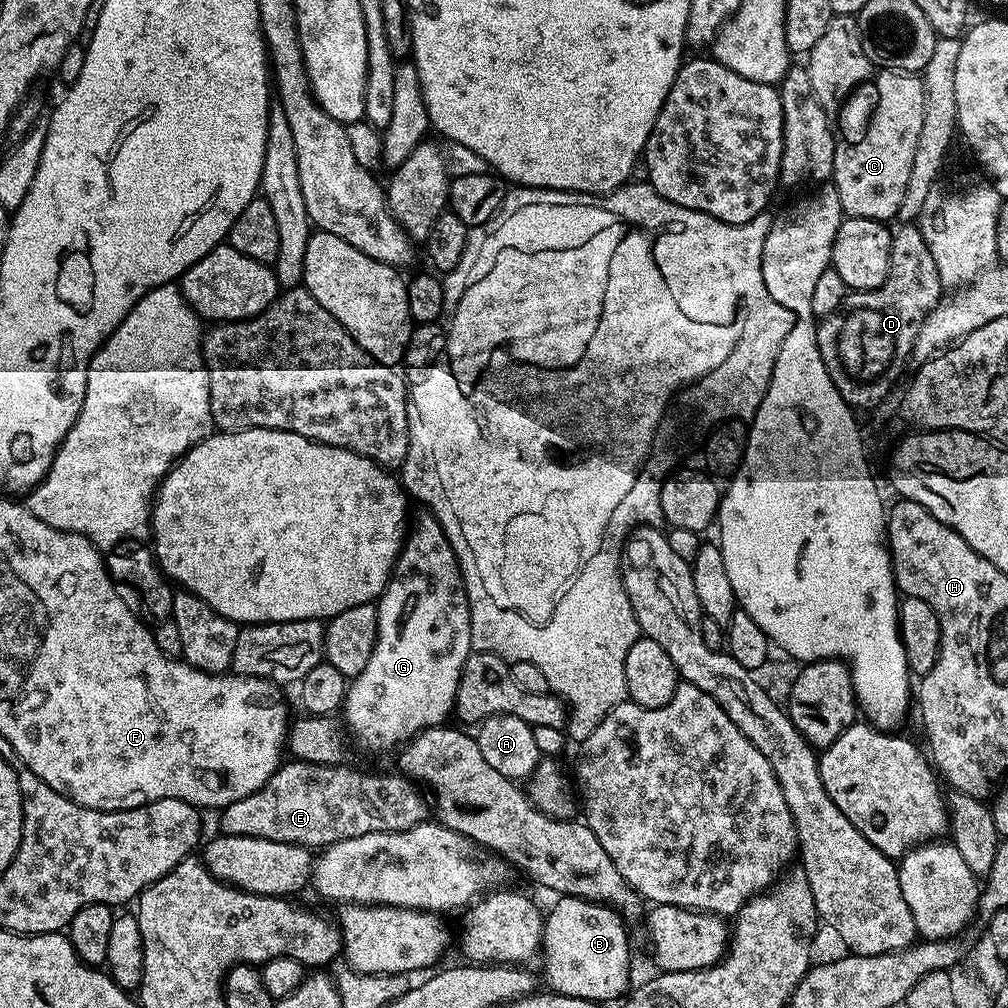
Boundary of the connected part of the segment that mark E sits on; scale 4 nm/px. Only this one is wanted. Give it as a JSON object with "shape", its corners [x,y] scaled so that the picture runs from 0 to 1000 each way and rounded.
{"shape":[[[293,752],[287,755],[287,758],[286,755],[279,757],[274,767],[252,788],[233,794],[217,807],[217,824],[221,828],[255,829],[272,835],[295,837],[307,843],[320,843],[326,837],[334,837],[343,831],[355,831],[359,827],[407,823],[426,813],[427,798],[422,787],[408,773],[400,769],[373,771],[351,766],[347,762],[341,762],[342,760],[305,758],[302,754]]]}

